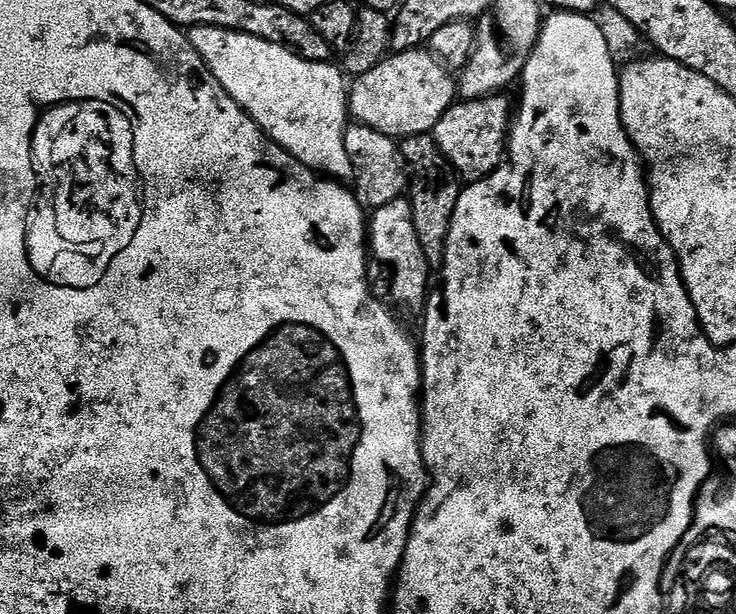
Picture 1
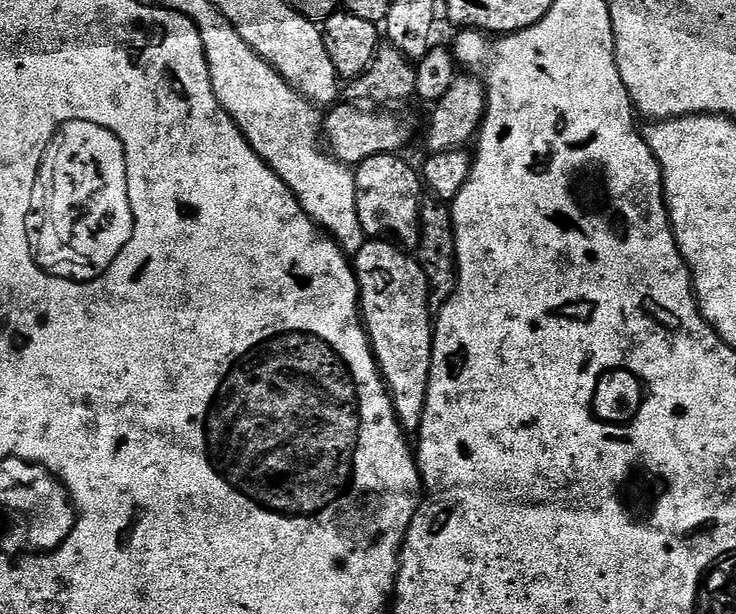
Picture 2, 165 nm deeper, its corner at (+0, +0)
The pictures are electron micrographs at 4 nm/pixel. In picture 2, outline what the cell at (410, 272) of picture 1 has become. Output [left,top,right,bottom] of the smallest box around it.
[354,238,433,433]

